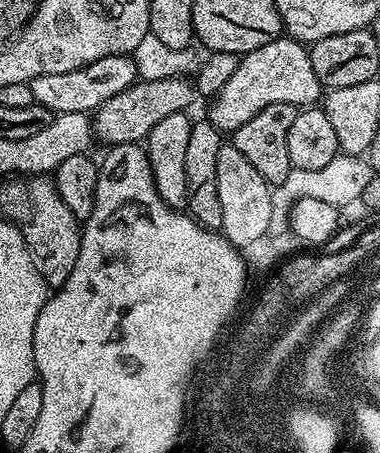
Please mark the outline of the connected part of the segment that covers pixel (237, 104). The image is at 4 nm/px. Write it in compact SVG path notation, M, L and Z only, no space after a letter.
M288 35L277 37L271 43L263 43L255 51L244 54L238 60L231 79L212 98L213 105L207 113L216 129L232 131L243 127L247 119L259 115L263 107L271 107L271 103L291 103L298 107L313 107L322 100L323 86L319 75L315 75L315 67L311 67L309 50L300 41Z

